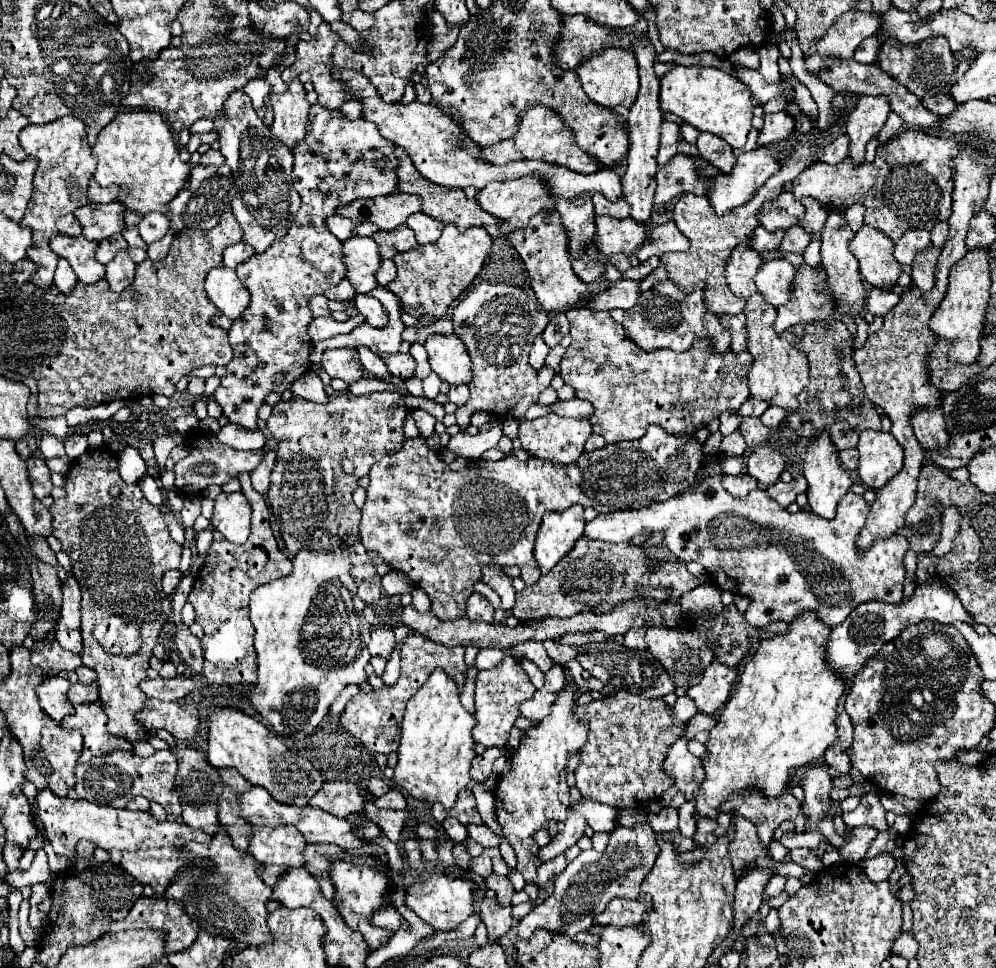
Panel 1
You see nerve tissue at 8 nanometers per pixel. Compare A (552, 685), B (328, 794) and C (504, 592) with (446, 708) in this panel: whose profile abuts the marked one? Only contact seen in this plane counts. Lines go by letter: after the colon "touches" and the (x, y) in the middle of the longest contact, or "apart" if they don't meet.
A: apart
B: apart
C: apart

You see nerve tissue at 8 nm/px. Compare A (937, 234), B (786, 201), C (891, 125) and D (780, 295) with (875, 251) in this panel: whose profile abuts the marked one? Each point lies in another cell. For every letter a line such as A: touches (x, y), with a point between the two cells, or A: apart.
A: apart
B: apart
C: apart
D: apart

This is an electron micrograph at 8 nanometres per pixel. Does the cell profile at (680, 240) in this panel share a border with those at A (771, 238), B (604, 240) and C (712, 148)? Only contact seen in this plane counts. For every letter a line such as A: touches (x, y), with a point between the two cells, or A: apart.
A: apart
B: touches (644, 242)
C: apart

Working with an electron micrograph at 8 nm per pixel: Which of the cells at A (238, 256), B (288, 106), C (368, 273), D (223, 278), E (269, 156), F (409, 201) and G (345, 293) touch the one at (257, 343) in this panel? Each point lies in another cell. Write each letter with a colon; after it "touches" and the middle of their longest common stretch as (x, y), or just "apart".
A: touches (244, 260)
B: touches (307, 130)
C: touches (343, 260)
D: touches (247, 291)
E: touches (298, 209)
F: touches (366, 199)
G: touches (335, 286)

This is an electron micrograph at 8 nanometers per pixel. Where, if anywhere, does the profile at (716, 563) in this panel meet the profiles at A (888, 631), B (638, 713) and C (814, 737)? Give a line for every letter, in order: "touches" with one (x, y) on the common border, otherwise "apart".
A: touches (861, 604)
B: apart
C: touches (815, 613)

